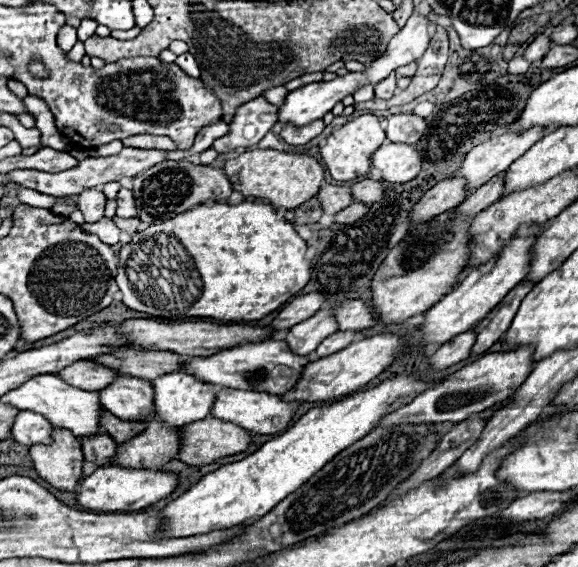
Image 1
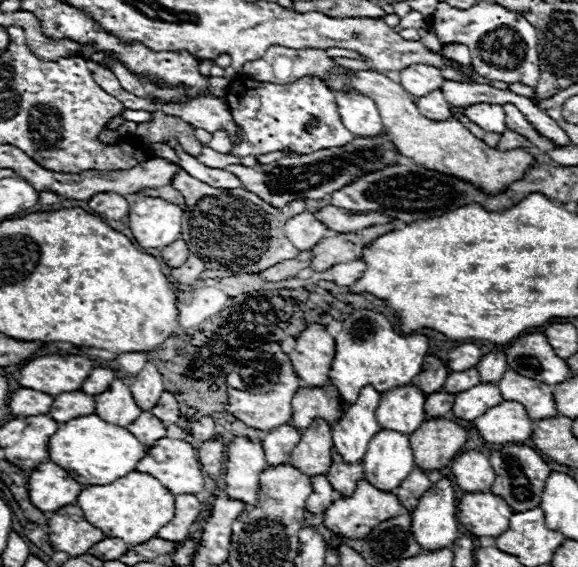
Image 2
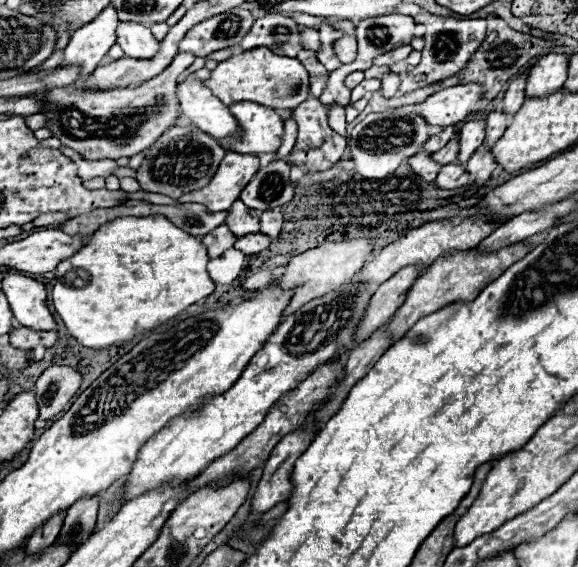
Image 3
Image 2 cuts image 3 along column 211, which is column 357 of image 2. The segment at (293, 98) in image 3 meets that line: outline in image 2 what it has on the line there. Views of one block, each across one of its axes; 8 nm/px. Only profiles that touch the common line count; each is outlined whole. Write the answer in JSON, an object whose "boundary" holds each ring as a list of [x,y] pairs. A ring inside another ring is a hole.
{"boundary":[[[332,70],[332,74],[324,82],[336,90],[352,86],[358,92],[372,96],[372,100],[380,110],[384,130],[392,136],[400,154],[412,158],[416,164],[424,168],[432,168],[438,172],[452,172],[454,176],[460,176],[462,180],[468,180],[478,188],[484,188],[484,192],[488,194],[498,194],[504,188],[508,188],[508,184],[512,184],[512,180],[524,174],[534,162],[534,158],[524,150],[502,152],[496,148],[488,148],[488,144],[476,140],[476,136],[472,136],[452,116],[448,120],[428,120],[418,112],[414,98],[398,82],[390,80],[386,74],[380,74],[376,70],[360,70],[358,76],[354,78],[344,76],[340,70]]]}

